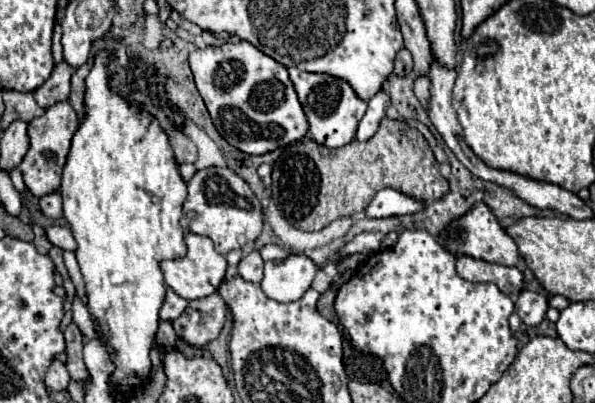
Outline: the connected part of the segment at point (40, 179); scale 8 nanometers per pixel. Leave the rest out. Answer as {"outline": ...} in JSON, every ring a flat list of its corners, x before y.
{"outline":[[58,102,54,106,50,106,42,116,34,118,28,124,28,136,30,136,30,150,24,156,20,170,24,174,24,184,26,188,36,196,42,198,46,194,58,192,60,186,60,178,62,178,62,170,66,164,66,156,70,152,70,140,74,136,74,132,78,130,80,120,74,112,74,108,70,106,70,102]]}

